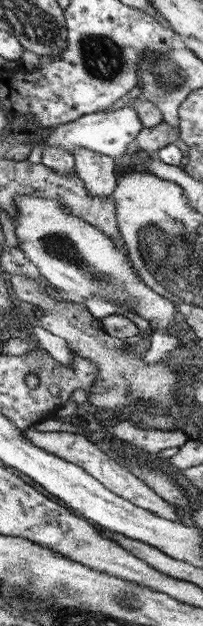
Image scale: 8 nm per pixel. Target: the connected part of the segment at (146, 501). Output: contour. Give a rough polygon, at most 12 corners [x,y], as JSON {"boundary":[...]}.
{"boundary":[[85,432],[23,436],[91,473],[138,507],[176,521],[178,513]]}

